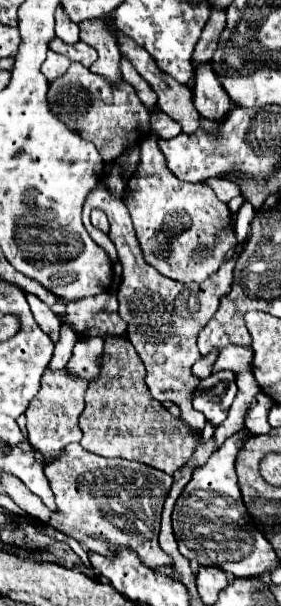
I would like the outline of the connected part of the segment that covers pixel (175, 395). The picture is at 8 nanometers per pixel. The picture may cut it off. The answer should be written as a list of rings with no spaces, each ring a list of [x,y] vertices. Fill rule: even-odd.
[[[104,185],[94,189],[94,193],[90,193],[90,197],[86,199],[82,211],[82,222],[86,231],[90,233],[90,237],[94,241],[98,241],[98,245],[106,251],[112,265],[116,263],[116,249],[118,249],[118,261],[122,265],[122,283],[118,287],[118,303],[120,303],[118,313],[128,323],[128,341],[134,345],[138,357],[142,359],[142,363],[146,367],[146,385],[150,387],[152,397],[158,401],[178,403],[182,409],[180,417],[186,419],[192,429],[202,429],[206,423],[204,415],[200,415],[200,417],[188,415],[194,411],[192,397],[200,383],[200,379],[192,373],[192,365],[200,359],[196,339],[198,339],[200,329],[216,313],[220,299],[230,293],[230,285],[234,281],[234,263],[240,257],[240,253],[244,251],[248,239],[238,243],[234,257],[224,261],[222,269],[218,269],[218,273],[214,273],[214,277],[208,277],[204,283],[196,283],[196,281],[180,283],[180,281],[162,277],[160,273],[154,271],[152,265],[148,265],[144,261],[126,205],[122,203],[122,199],[106,193]],[[95,208],[102,209],[108,215],[108,221],[110,221],[108,235],[110,237],[92,225],[90,213]]]

